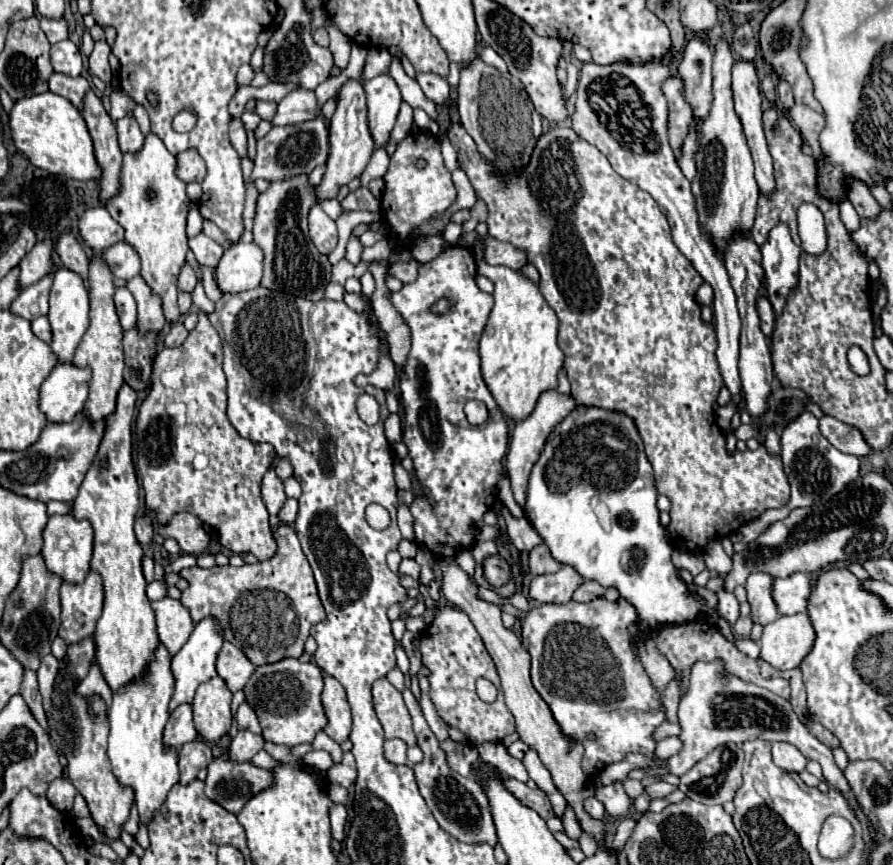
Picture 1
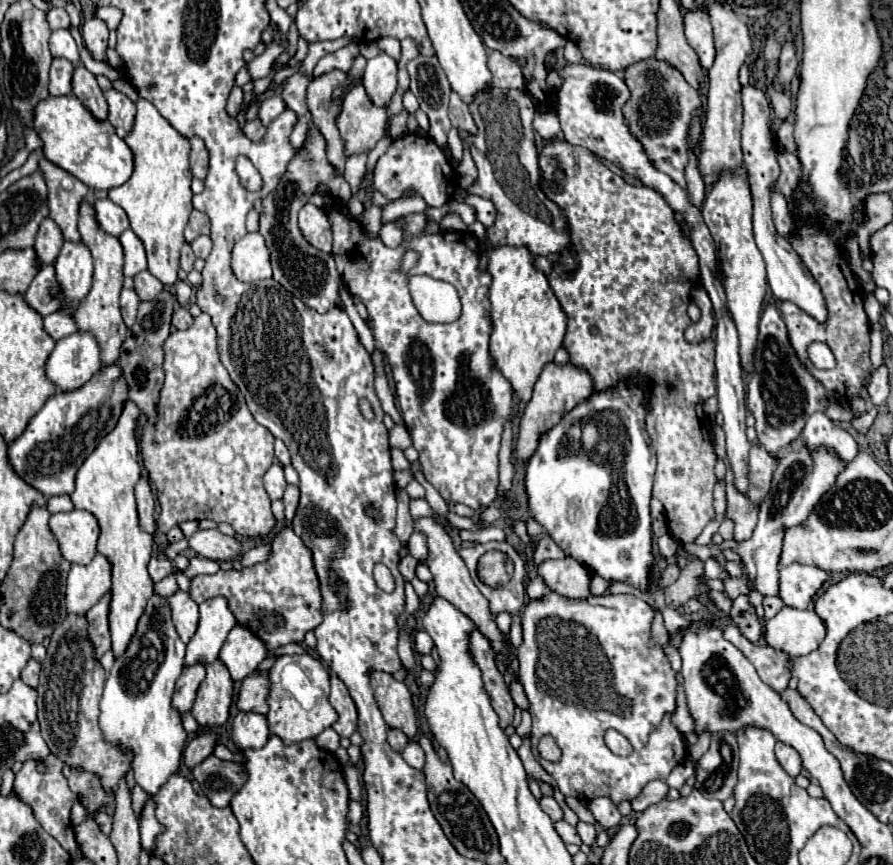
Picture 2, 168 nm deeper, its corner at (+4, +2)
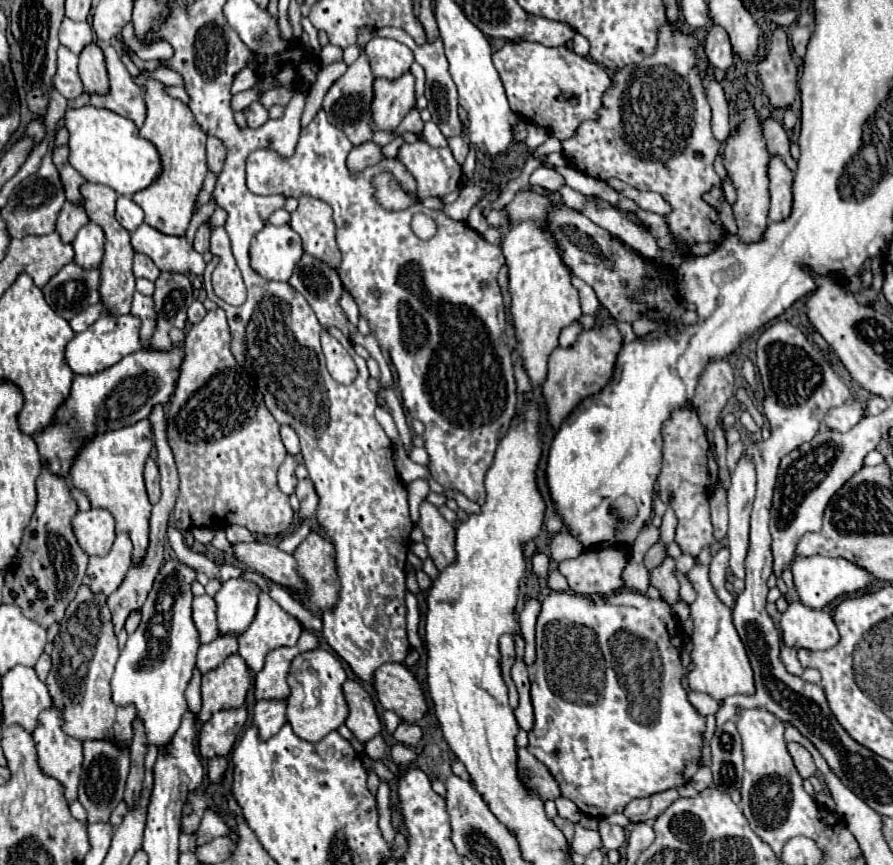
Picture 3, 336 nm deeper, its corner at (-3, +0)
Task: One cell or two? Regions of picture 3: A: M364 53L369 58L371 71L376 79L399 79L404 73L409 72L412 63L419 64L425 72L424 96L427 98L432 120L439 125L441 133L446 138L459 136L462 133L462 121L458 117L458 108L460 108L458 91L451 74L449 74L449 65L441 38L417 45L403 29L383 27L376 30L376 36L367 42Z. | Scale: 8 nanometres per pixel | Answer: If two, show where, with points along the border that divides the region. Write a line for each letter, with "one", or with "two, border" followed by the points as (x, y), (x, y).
A: two, border (376, 36), (393, 38), (403, 42), (413, 53), (414, 61)

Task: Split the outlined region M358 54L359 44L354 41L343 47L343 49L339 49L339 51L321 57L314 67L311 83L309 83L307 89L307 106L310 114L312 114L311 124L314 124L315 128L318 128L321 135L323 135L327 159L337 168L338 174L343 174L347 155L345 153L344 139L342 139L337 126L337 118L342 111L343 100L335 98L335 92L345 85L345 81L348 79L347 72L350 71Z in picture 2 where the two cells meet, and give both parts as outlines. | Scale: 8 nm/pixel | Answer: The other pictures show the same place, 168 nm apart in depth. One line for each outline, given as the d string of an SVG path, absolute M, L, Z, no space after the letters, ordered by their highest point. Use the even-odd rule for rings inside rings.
M355 41L343 47L343 49L339 49L339 51L329 53L329 55L319 59L318 64L314 67L312 77L321 77L335 70L344 70L348 72L352 67L354 59L358 57L358 54L359 44Z
M344 70L330 71L321 77L312 77L307 89L311 124L323 135L327 159L337 168L338 174L343 174L347 155L344 139L337 126L343 100L335 98L335 92L345 85L347 79L348 74Z

